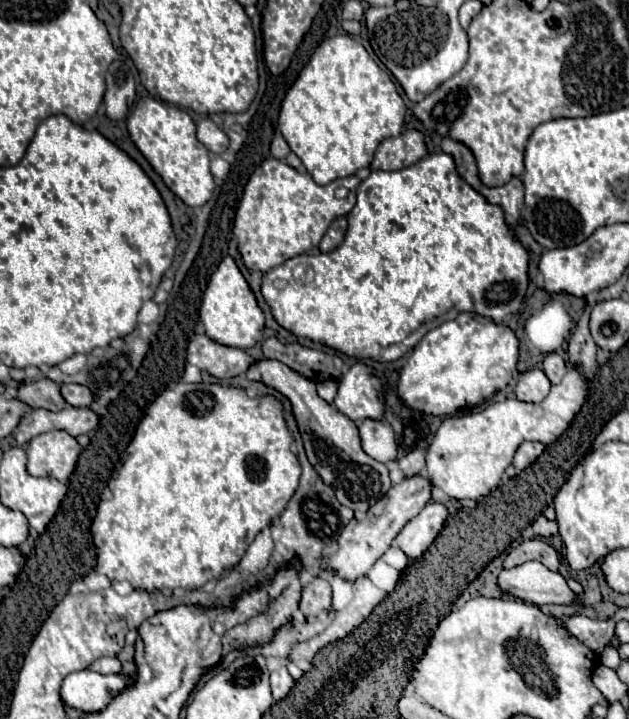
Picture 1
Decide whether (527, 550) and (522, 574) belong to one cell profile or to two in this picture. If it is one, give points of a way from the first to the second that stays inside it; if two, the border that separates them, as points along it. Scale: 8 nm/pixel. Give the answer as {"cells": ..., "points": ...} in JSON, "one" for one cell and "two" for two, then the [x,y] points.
{"cells":"two","points":[[504,568],[513,568],[527,561],[540,561],[550,570],[561,571]]}

